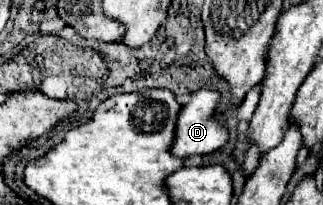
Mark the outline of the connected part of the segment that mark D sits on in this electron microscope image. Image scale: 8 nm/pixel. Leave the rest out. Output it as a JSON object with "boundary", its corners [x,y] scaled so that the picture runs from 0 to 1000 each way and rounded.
{"boundary":[[[659,439],[591,449],[585,498],[567,507],[567,527],[554,546],[554,585],[542,605],[542,702],[529,712],[542,761],[579,771],[598,751],[653,751],[653,741],[678,732],[684,712],[697,712],[703,624],[666,585],[672,498],[678,498],[678,449],[659,449]]]}

